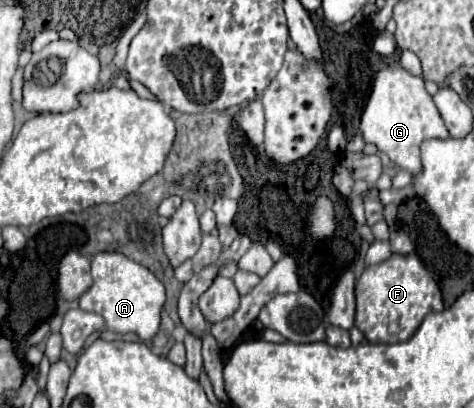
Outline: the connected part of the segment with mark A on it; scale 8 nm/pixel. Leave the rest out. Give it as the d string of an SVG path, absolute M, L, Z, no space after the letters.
M104 252L92 258L92 288L80 298L80 308L96 312L106 320L106 328L116 334L136 334L142 342L152 340L160 328L160 314L166 302L164 284L142 264L118 252Z

